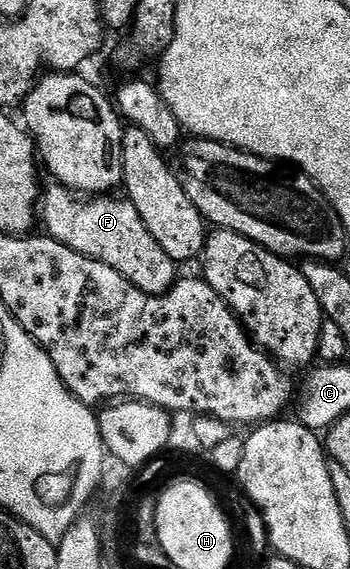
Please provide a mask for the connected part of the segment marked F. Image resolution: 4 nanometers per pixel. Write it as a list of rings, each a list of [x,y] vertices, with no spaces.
[[[52,183],[52,186],[45,188],[42,193],[42,225],[45,225],[47,236],[52,237],[58,243],[78,251],[95,261],[106,263],[106,267],[114,267],[134,287],[146,291],[150,295],[162,295],[169,293],[178,280],[178,262],[170,259],[166,251],[158,245],[158,239],[146,229],[146,223],[142,223],[142,215],[138,215],[138,207],[134,203],[120,195],[77,195],[66,186],[59,183]]]

